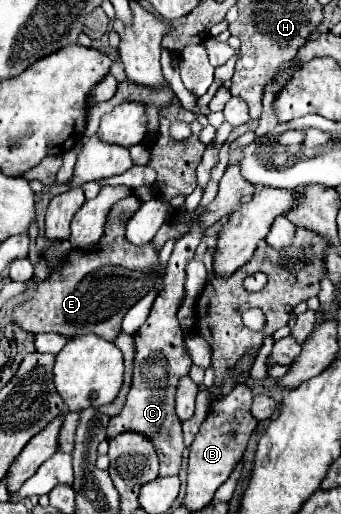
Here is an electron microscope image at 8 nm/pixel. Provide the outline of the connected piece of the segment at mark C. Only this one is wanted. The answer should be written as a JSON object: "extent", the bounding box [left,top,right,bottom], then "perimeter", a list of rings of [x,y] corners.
{"extent":[107,220,204,476],"perimeter":[[[194,220],[187,235],[179,238],[175,243],[175,250],[167,262],[165,272],[165,290],[157,294],[153,308],[149,312],[147,322],[135,334],[135,368],[133,368],[133,382],[127,394],[127,402],[119,416],[113,416],[107,426],[107,438],[113,438],[125,430],[135,430],[153,438],[161,468],[159,476],[175,476],[181,468],[181,454],[183,454],[183,436],[181,436],[181,420],[175,416],[175,388],[177,380],[185,376],[191,368],[191,358],[183,342],[183,330],[177,322],[177,310],[183,300],[183,280],[186,277],[186,266],[195,256],[195,250],[201,241],[204,229],[200,221]]]}

